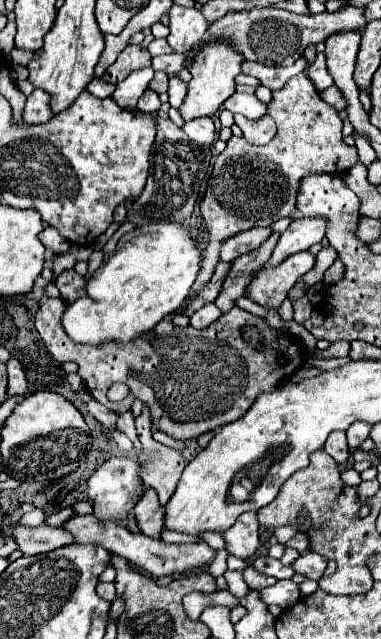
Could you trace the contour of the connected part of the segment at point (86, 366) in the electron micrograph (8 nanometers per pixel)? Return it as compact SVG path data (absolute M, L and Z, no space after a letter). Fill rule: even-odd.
M47 298L35 316L35 328L37 328L39 336L43 338L51 356L57 362L67 362L67 360L77 362L79 376L89 386L89 392L95 396L95 400L99 400L103 406L107 406L113 412L125 412L131 408L131 402L135 398L141 398L145 404L149 404L153 422L159 426L159 430L163 430L165 434L169 434L171 438L177 438L177 440L197 438L203 432L209 432L223 424L239 420L253 406L253 402L257 400L259 394L273 392L279 386L279 382L283 378L289 378L303 362L297 350L289 350L289 338L285 334L281 334L281 330L267 328L267 324L261 318L257 318L241 308L221 314L221 318L217 318L217 322L209 324L203 330L195 330L193 326L179 328L171 320L163 320L163 322L159 322L159 326L155 326L155 330L151 330L151 334L143 334L143 338L139 338L139 342L131 342L131 346L79 346L79 344L71 342L71 338L67 338L67 334L63 332L63 326L61 326L63 310L65 310L65 302L61 298ZM245 326L255 326L263 332L265 342L267 342L267 348L263 352L251 348L241 338ZM277 354L283 356L281 362L277 360ZM113 382L123 382L129 386L129 394L121 402L111 402L107 398L107 390L111 388Z

